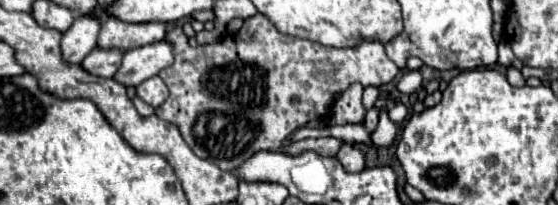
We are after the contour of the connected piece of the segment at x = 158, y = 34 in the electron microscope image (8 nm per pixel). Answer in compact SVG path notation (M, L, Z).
M107 18L101 22L99 42L97 46L119 46L119 50L127 52L139 46L147 46L151 42L161 42L165 38L163 22L147 22L147 24L129 24L117 18Z

